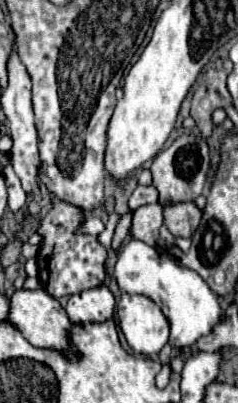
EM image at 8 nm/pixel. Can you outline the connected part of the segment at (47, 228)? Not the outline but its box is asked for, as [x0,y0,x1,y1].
[37,201,107,299]

